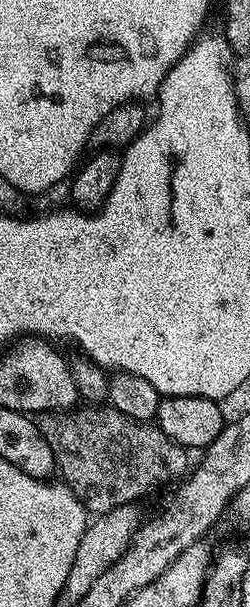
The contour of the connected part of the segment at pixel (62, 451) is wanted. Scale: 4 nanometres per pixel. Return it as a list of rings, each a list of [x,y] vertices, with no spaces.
[[[84,405],[76,413],[73,419],[68,413],[41,414],[38,426],[42,437],[46,437],[50,445],[52,456],[56,458],[56,471],[59,478],[71,487],[89,512],[103,513],[113,511],[115,507],[121,507],[127,503],[135,504],[140,501],[136,499],[142,498],[147,491],[152,491],[155,487],[170,482],[171,479],[179,480],[189,470],[189,452],[170,437],[166,437],[166,433],[162,433],[152,423],[134,421],[118,413],[111,405]]]

